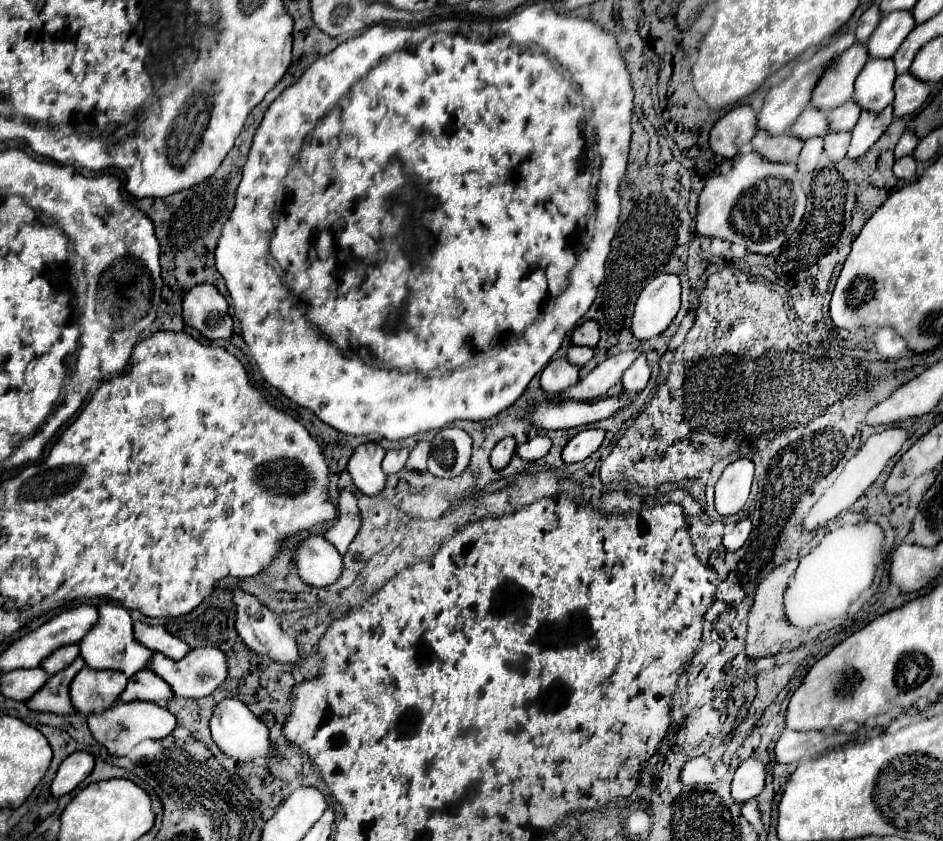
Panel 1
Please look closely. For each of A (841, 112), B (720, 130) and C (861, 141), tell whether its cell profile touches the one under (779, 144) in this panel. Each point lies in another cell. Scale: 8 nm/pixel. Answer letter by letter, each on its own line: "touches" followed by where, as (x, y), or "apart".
A: apart
B: touches (753, 137)
C: apart

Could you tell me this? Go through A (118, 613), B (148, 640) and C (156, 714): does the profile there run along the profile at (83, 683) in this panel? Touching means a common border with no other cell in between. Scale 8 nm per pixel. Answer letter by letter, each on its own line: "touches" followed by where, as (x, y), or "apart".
A: touches (109, 669)
B: apart
C: touches (105, 708)

